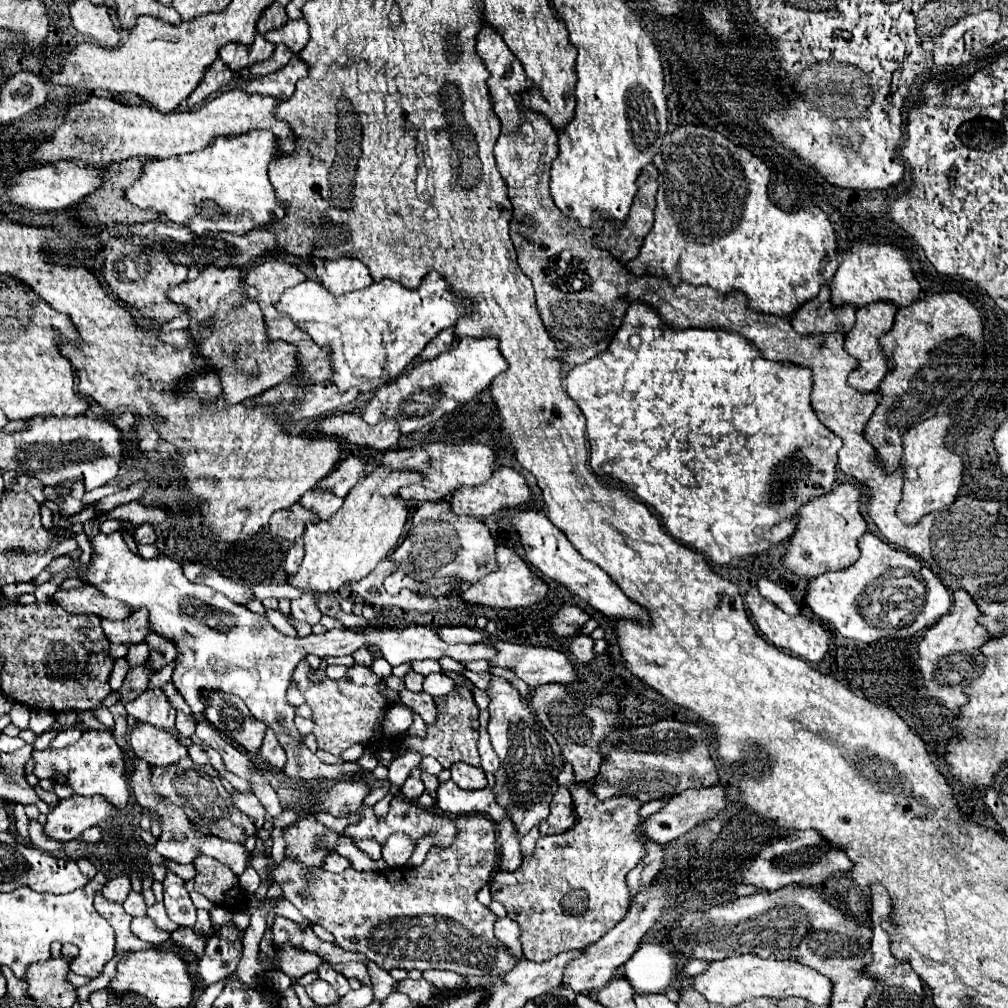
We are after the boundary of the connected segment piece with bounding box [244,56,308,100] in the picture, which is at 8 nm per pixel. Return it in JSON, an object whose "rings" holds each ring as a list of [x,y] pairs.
{"rings":[[[294,56],[282,70],[272,72],[268,76],[246,80],[244,92],[264,94],[264,96],[272,96],[276,100],[288,100],[294,94],[296,82],[300,78],[304,78],[306,74],[308,74],[308,66],[298,56]]]}

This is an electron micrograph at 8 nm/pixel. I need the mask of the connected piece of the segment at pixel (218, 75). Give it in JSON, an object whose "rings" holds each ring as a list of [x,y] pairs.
{"rings":[[[216,58],[216,62],[212,62],[206,72],[202,82],[198,84],[198,88],[190,94],[190,98],[186,100],[186,104],[190,108],[202,104],[204,100],[208,100],[210,96],[214,96],[218,90],[222,90],[224,86],[228,86],[228,82],[232,80],[232,70],[228,68],[228,64],[224,64],[220,58]]]}

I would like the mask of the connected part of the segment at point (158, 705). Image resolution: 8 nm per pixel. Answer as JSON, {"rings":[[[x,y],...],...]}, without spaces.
{"rings":[[[160,688],[146,690],[134,702],[128,702],[126,712],[132,714],[134,718],[138,718],[140,722],[152,724],[162,730],[170,730],[176,723],[176,710],[168,704],[168,700]]]}

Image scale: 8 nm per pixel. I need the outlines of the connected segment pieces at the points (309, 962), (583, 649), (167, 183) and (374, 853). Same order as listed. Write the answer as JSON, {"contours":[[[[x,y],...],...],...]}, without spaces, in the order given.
{"contours":[[[[284,944],[280,950],[276,950],[276,962],[282,968],[286,976],[292,976],[290,980],[296,982],[300,976],[308,972],[318,972],[322,964],[322,958],[310,952],[304,952],[300,948],[294,948],[290,944]]],[[[578,634],[578,636],[572,638],[570,654],[572,654],[576,666],[586,666],[586,664],[594,658],[594,650],[592,650],[592,646],[594,646],[594,640],[592,640],[590,636],[582,636],[582,634]]],[[[250,130],[240,136],[218,136],[208,148],[200,152],[172,156],[168,160],[146,162],[142,168],[142,176],[126,188],[126,200],[142,210],[156,210],[160,216],[166,216],[174,224],[188,226],[194,234],[204,234],[212,230],[232,232],[232,234],[248,234],[262,224],[274,222],[284,216],[284,206],[276,200],[274,188],[268,180],[266,168],[272,162],[274,154],[280,152],[276,146],[276,138],[272,132]]],[[[352,840],[352,844],[354,844],[356,848],[360,848],[362,852],[366,852],[366,854],[368,854],[370,858],[374,858],[374,860],[382,858],[382,846],[376,844],[376,840],[372,840],[372,844],[366,844],[366,842],[360,842],[360,840]]]]}

